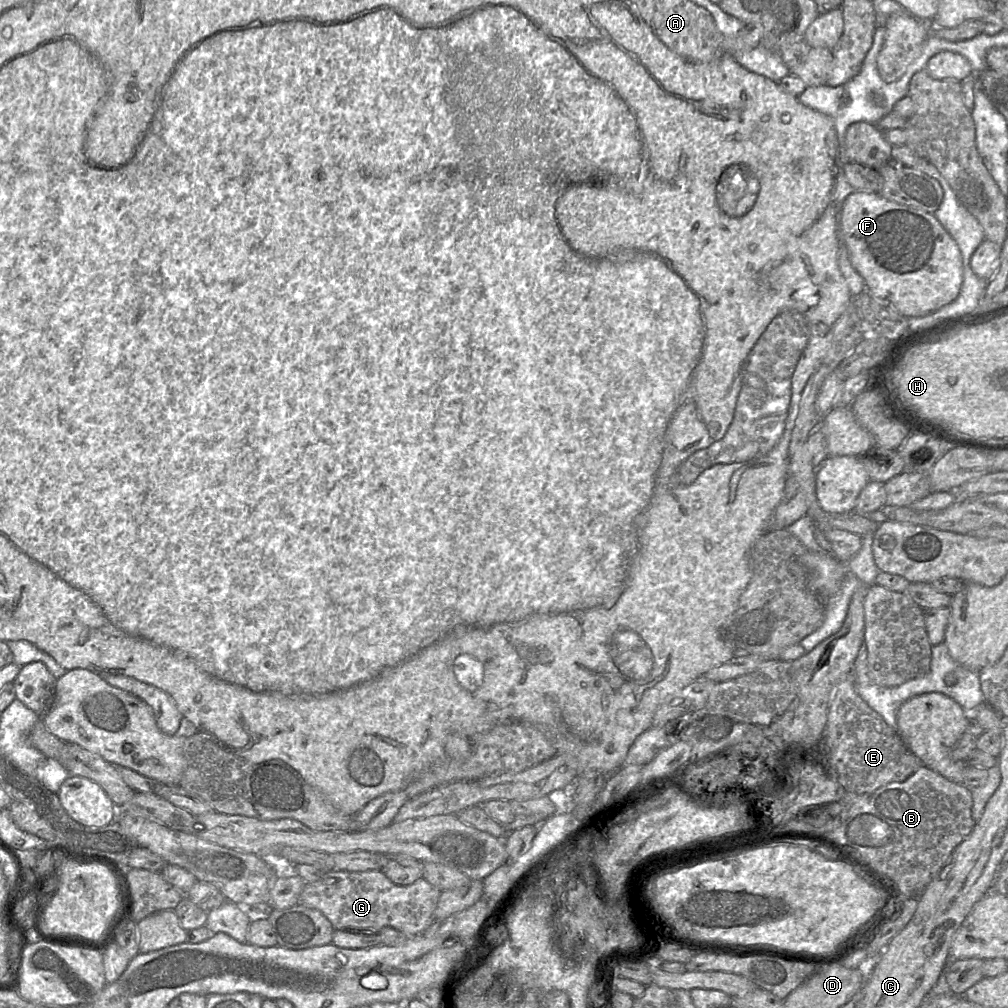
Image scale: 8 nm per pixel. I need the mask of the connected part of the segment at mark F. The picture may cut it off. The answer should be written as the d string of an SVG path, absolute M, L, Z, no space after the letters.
M854 191L843 204L839 224L852 266L863 278L866 291L879 302L889 303L909 318L930 314L958 297L963 282L962 255L934 213L890 201L879 192Z

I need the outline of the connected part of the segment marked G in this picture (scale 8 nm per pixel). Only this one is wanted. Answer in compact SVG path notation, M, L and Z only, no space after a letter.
M336 870L324 873L315 882L307 883L299 896L298 904L322 912L335 930L379 931L390 926L407 936L416 936L435 921L434 911L440 894L423 877L409 885L397 885L379 870Z

